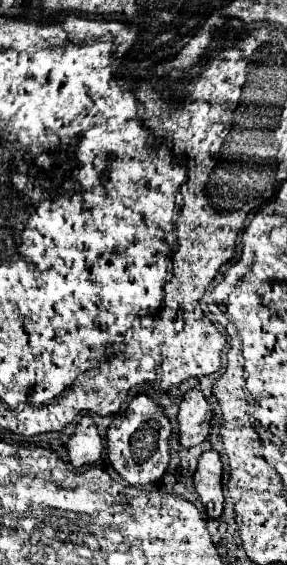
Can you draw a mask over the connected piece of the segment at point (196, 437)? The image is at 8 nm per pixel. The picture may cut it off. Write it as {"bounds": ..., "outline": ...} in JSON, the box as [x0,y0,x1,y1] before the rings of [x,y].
{"bounds":[178,389,212,447],"outline":[[[198,389],[186,391],[178,411],[178,439],[184,447],[200,445],[212,427],[210,403]]]}

